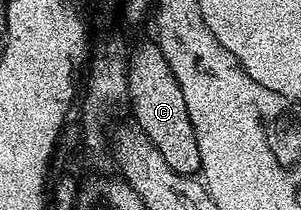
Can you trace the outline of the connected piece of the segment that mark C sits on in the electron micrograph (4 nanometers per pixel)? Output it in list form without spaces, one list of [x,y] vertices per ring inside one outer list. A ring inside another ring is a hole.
[[[154,41],[140,43],[133,49],[128,60],[128,103],[135,126],[140,127],[150,137],[150,141],[166,157],[166,165],[174,169],[174,173],[195,176],[200,170],[198,157],[198,137],[194,137],[194,125],[190,125],[190,113],[186,113],[186,100],[182,97],[182,89],[178,89],[178,81],[162,53],[162,49]]]

